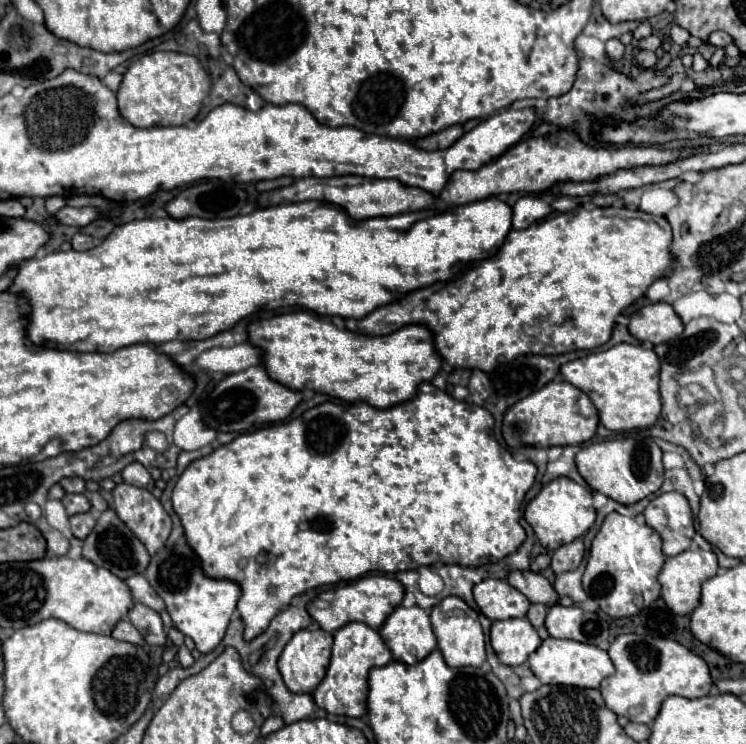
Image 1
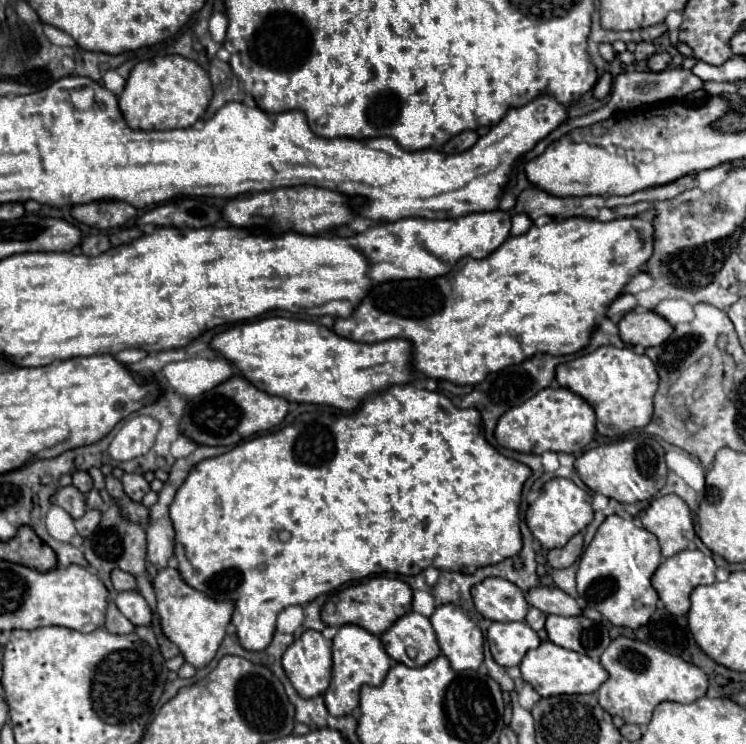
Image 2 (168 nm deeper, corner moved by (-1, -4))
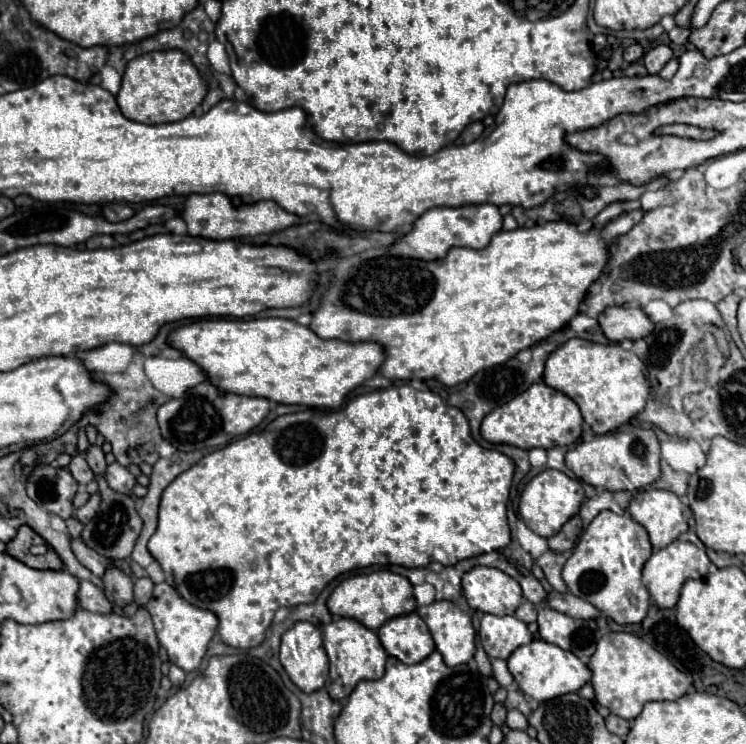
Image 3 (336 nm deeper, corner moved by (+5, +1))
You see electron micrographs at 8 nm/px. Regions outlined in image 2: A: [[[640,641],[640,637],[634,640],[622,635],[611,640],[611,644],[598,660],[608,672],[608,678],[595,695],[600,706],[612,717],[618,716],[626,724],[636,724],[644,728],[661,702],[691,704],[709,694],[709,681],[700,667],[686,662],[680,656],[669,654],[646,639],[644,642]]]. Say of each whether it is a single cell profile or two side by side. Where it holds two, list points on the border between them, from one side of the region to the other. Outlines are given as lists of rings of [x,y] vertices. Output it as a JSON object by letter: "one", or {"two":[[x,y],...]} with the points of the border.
{"A":"one"}

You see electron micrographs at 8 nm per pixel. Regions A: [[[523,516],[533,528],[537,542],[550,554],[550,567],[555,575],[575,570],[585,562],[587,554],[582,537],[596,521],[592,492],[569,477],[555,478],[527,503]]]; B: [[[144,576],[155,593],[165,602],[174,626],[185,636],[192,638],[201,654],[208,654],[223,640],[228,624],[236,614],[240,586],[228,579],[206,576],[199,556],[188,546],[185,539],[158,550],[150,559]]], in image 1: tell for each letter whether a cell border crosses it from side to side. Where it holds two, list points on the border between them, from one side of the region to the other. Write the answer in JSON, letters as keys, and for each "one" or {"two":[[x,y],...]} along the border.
{"A":{"two":[[581,538],[577,537],[567,543],[563,543],[549,553]]},"B":"one"}

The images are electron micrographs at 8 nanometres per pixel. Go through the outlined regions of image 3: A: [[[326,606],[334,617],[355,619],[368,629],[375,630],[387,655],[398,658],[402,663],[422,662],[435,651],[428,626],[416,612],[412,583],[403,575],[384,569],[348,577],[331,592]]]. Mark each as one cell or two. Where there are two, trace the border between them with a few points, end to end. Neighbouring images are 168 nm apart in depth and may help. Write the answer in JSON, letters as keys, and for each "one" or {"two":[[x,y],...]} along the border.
{"A":{"two":[[415,611],[390,617],[376,631]]}}

